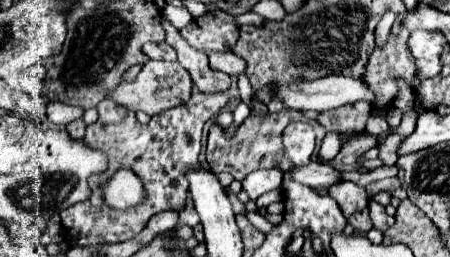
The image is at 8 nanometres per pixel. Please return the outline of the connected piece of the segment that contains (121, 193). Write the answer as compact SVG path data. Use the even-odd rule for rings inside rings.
M133 170L115 172L115 176L103 186L103 194L107 206L117 210L127 210L145 198L143 184Z

